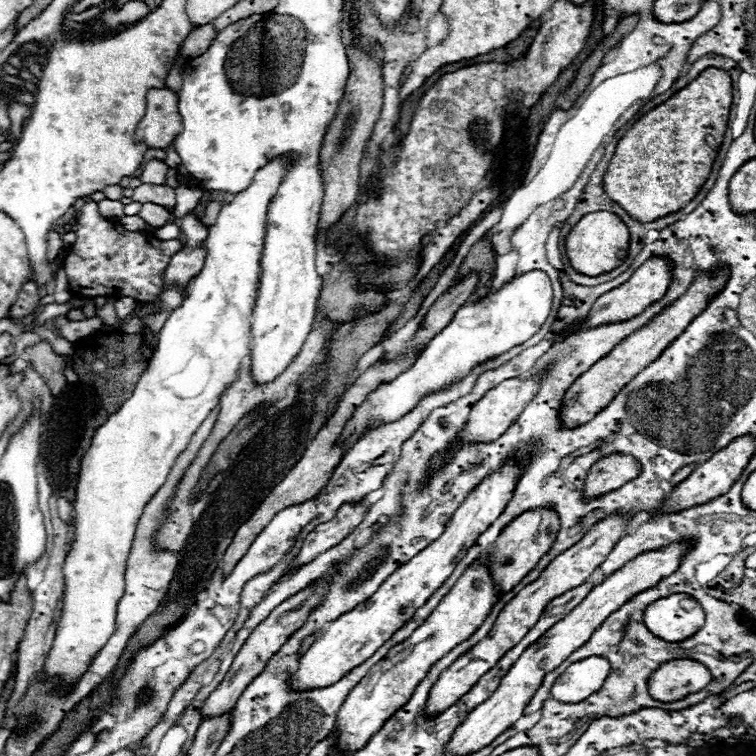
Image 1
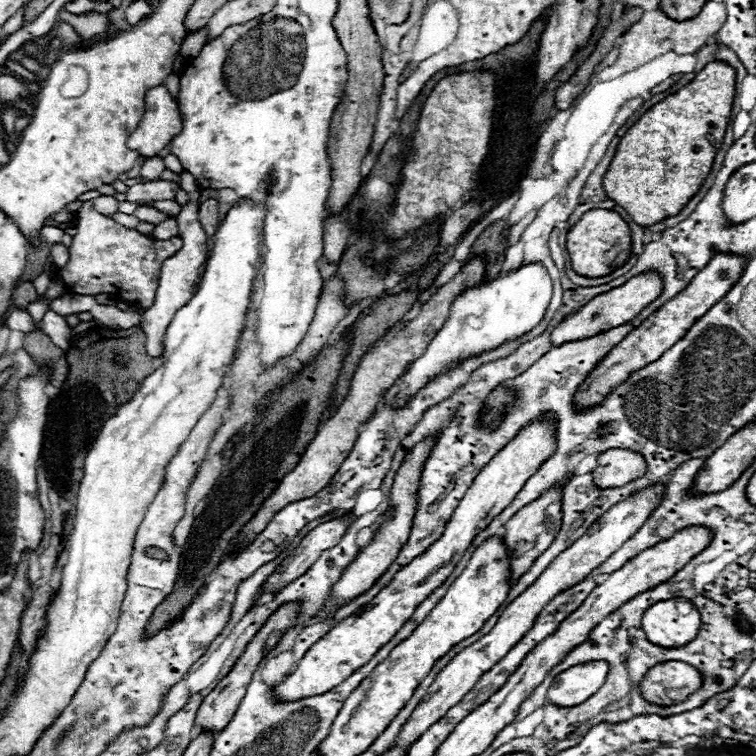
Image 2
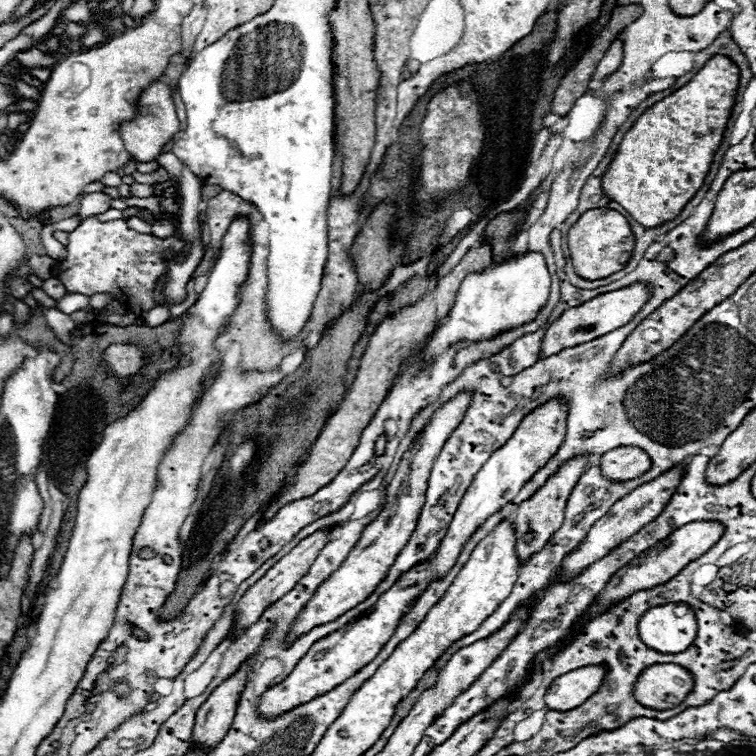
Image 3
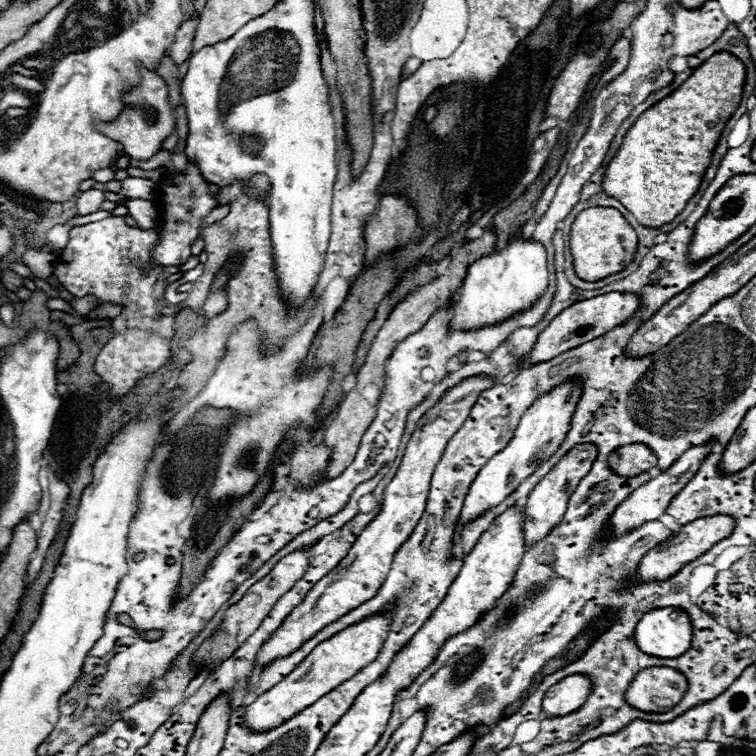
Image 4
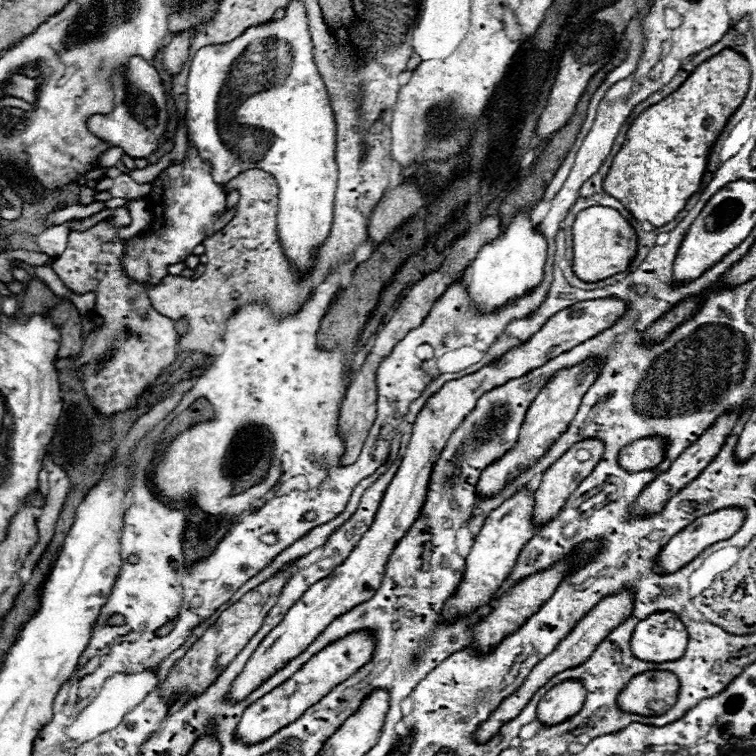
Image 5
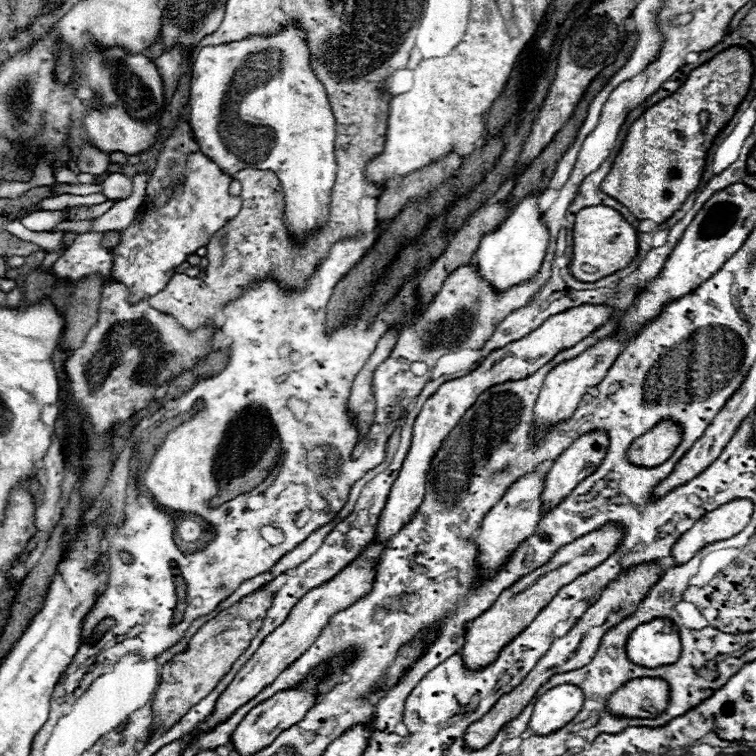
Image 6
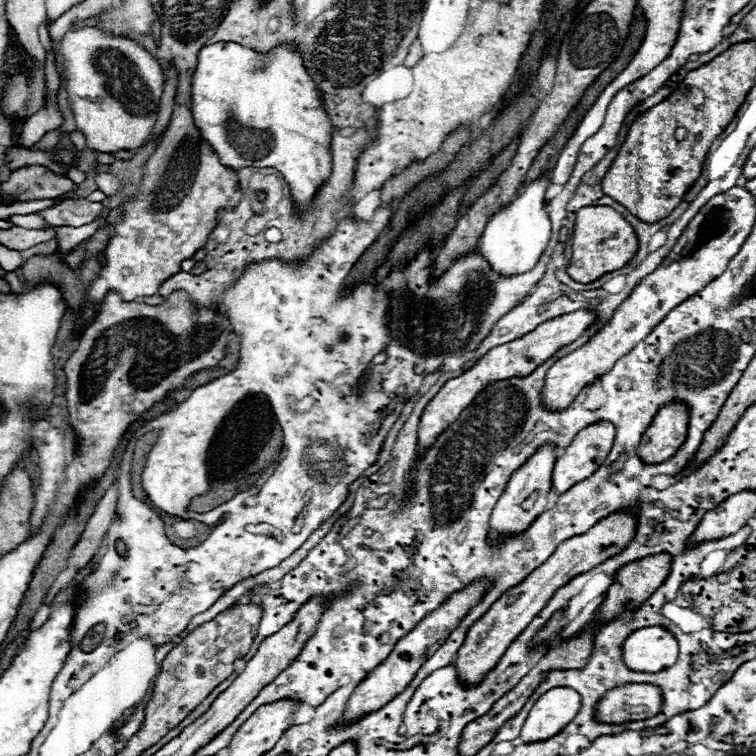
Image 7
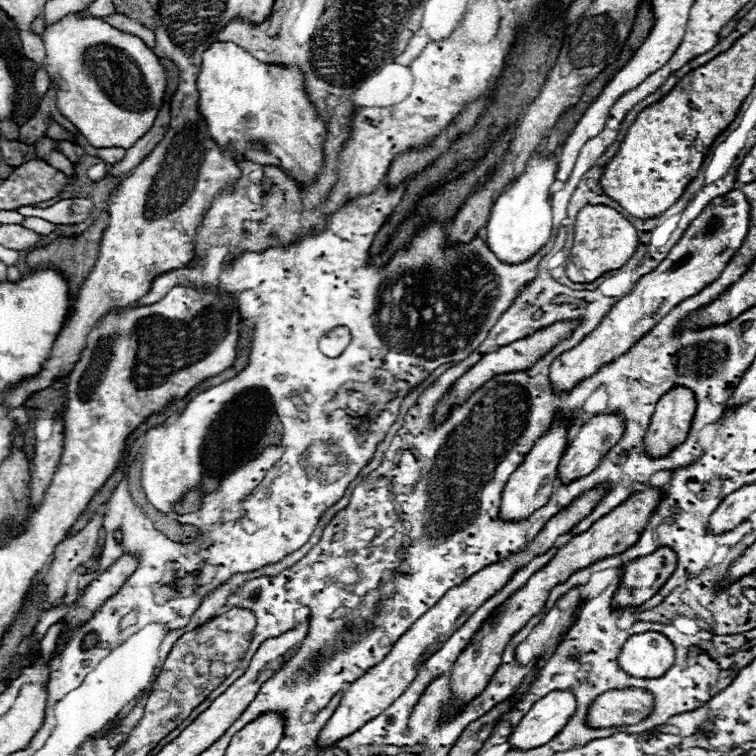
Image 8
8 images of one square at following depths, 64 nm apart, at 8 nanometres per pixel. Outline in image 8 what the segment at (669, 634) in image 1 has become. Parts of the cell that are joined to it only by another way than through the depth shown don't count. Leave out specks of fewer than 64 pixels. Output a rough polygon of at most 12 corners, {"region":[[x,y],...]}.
{"region":[[658,632],[634,634],[620,668],[634,678],[660,678],[674,646]]}

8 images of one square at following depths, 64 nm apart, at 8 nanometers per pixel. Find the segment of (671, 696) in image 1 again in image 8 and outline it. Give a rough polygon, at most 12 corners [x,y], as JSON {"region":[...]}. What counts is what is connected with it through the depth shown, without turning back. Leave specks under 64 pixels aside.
{"region":[[638,688],[604,692],[590,704],[592,728],[638,724],[652,696]]}

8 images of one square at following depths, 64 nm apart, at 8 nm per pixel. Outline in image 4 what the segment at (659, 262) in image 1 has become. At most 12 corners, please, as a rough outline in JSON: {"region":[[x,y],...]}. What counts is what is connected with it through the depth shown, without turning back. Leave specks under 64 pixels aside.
{"region":[[610,292],[562,310],[524,366],[556,358],[624,324],[632,294]]}

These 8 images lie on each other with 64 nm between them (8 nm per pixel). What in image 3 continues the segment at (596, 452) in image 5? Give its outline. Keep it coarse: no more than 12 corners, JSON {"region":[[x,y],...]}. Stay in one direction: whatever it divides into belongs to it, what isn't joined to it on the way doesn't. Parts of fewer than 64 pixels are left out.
{"region":[[588,454],[566,460],[512,516],[520,564],[562,526]]}

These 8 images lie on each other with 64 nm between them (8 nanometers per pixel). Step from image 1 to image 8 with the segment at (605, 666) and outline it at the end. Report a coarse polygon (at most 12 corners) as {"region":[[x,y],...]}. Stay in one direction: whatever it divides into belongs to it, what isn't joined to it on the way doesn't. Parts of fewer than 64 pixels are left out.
{"region":[[550,692],[512,730],[514,750],[550,742],[576,712],[572,692]]}

